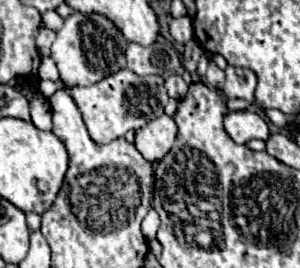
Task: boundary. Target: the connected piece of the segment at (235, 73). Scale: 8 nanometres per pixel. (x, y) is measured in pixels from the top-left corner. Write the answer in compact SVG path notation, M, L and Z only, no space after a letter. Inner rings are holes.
M226 67L226 83L222 87L228 99L246 99L254 103L254 89L256 89L256 75L244 67Z

